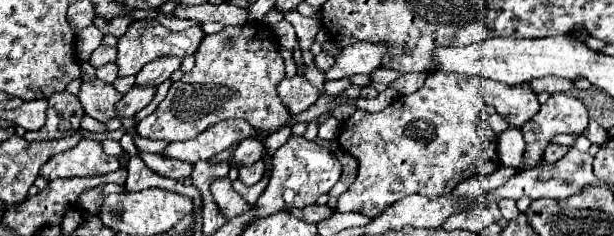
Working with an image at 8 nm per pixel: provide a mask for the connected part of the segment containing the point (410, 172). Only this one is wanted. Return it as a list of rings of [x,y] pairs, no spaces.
[[[435,73],[429,75],[425,85],[413,95],[397,97],[389,107],[379,113],[367,113],[357,109],[339,131],[339,143],[345,147],[359,163],[359,173],[353,185],[339,197],[337,211],[347,213],[355,211],[367,217],[377,217],[385,207],[403,199],[411,193],[421,193],[427,197],[445,195],[455,189],[457,183],[473,175],[489,175],[499,169],[497,157],[497,135],[491,125],[479,117],[485,101],[481,95],[481,79],[465,77],[453,73]]]

